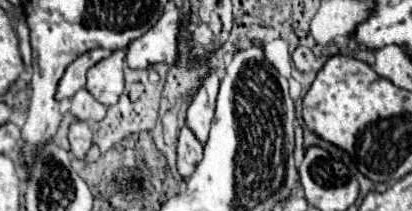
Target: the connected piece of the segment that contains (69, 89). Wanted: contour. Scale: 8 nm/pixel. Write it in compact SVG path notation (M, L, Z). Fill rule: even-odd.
M91 49L83 55L79 55L65 71L63 79L59 81L57 87L57 99L65 99L65 97L73 97L79 89L83 89L85 85L85 73L87 69L91 69L95 63L99 63L99 59L105 59L107 55L111 55L111 49Z

